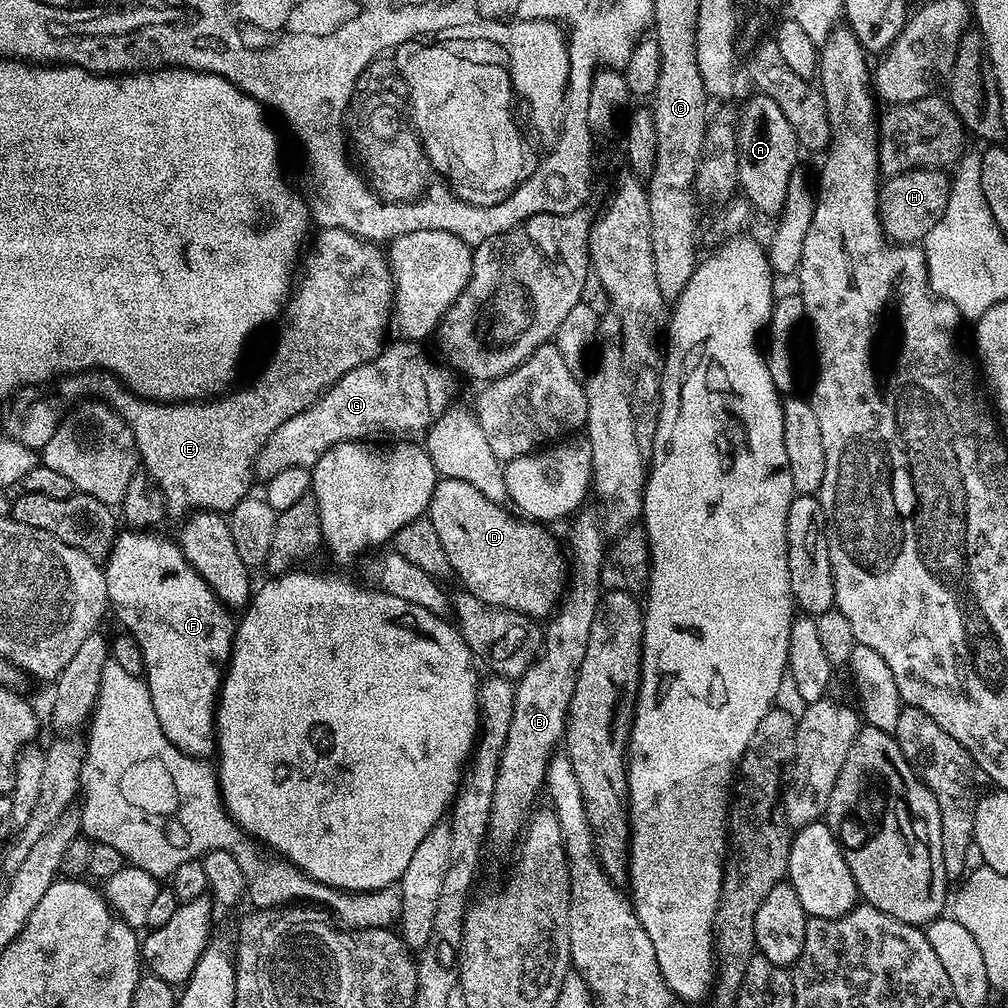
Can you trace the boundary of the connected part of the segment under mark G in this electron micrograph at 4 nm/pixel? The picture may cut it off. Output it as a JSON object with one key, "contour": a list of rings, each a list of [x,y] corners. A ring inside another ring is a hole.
{"contour":[[[397,339],[396,344],[389,343],[385,348],[382,349],[378,358],[372,359],[368,363],[363,363],[362,366],[355,367],[354,370],[350,370],[349,374],[344,374],[341,379],[330,387],[315,401],[307,410],[299,412],[294,417],[287,419],[282,426],[278,426],[278,429],[274,430],[273,434],[270,434],[270,438],[266,440],[265,446],[262,446],[262,450],[259,451],[258,458],[255,460],[255,466],[253,468],[253,473],[255,477],[262,482],[267,482],[269,480],[275,479],[282,470],[286,468],[311,468],[316,464],[318,458],[334,447],[334,445],[341,444],[344,441],[354,440],[361,441],[367,439],[370,434],[378,434],[380,432],[420,432],[423,433],[425,430],[432,427],[434,421],[438,418],[442,418],[442,414],[450,407],[453,407],[454,400],[452,400],[452,395],[455,394],[456,388],[452,385],[453,373],[449,371],[443,363],[435,364],[430,357],[424,353],[425,345],[420,342],[413,342],[411,340],[401,340]]]}

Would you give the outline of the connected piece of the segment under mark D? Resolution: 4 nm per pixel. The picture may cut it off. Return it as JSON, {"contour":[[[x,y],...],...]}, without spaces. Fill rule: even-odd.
{"contour":[[[447,478],[437,479],[426,518],[438,533],[438,542],[442,542],[446,558],[450,558],[455,579],[464,583],[461,584],[463,591],[491,608],[520,612],[529,618],[547,617],[557,607],[566,588],[566,556],[562,551],[561,541],[559,544],[544,529],[547,527],[543,523],[513,514],[504,504],[495,504],[480,490],[474,490],[474,486],[470,486],[468,482]]]}

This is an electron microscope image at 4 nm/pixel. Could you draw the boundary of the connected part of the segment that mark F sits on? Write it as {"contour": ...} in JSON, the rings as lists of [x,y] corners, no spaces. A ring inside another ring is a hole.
{"contour":[[[124,530],[119,533],[112,547],[112,553],[108,555],[108,559],[103,561],[102,567],[104,577],[106,578],[106,594],[108,595],[108,603],[111,611],[116,611],[116,616],[120,619],[120,624],[127,635],[132,636],[138,642],[138,646],[142,650],[142,658],[144,659],[144,676],[148,681],[148,689],[150,690],[150,698],[154,702],[154,714],[158,714],[158,722],[162,726],[162,734],[166,734],[166,738],[170,738],[170,742],[178,749],[182,750],[188,756],[197,758],[208,758],[215,753],[216,750],[216,701],[220,699],[220,686],[224,682],[224,674],[228,667],[228,659],[232,656],[232,640],[236,637],[237,621],[234,619],[233,613],[228,605],[223,604],[214,594],[214,590],[210,590],[210,586],[206,586],[206,582],[194,570],[194,566],[190,566],[190,562],[186,562],[183,552],[180,551],[179,543],[167,540],[164,536],[155,536],[152,530]]]}

